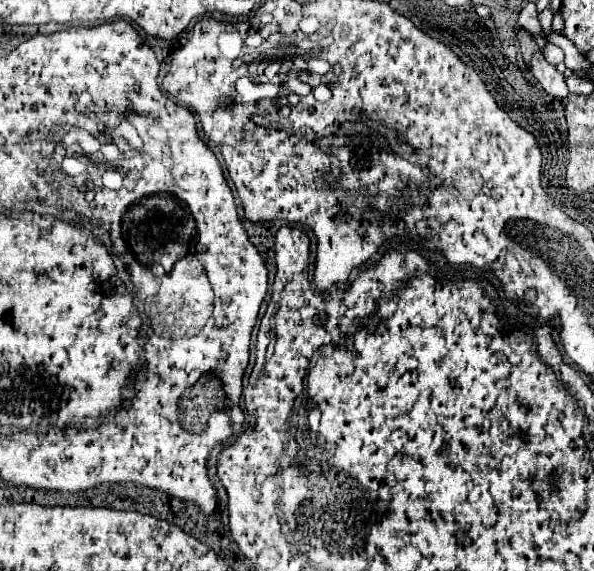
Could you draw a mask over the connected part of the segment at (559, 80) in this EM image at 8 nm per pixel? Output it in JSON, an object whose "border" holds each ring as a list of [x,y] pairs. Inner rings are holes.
{"border":[[[540,51],[534,53],[532,63],[530,63],[530,71],[532,71],[534,79],[542,85],[542,89],[544,89],[548,95],[552,95],[552,97],[556,97],[556,99],[566,99],[568,87],[566,87],[566,83],[564,83],[564,77],[556,71],[554,65],[550,65],[550,63],[544,59],[544,55],[540,55]]]}

